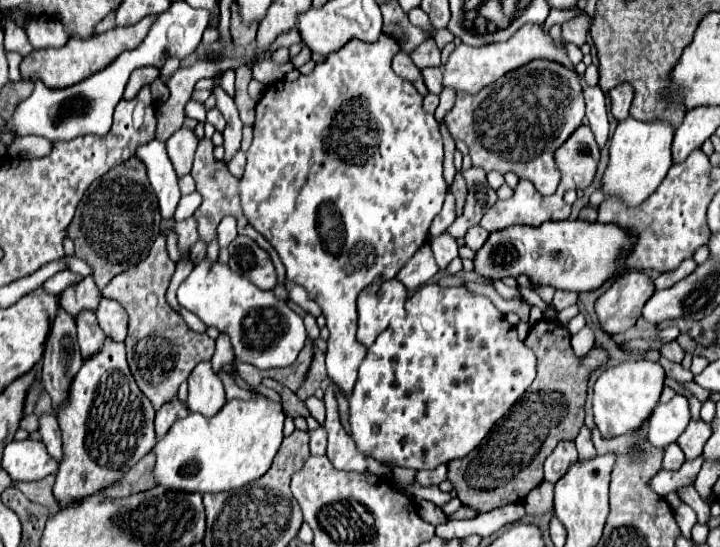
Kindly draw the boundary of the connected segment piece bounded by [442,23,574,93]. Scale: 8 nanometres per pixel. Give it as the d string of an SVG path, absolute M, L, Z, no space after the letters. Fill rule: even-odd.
M524 25L520 27L508 41L504 43L490 43L490 45L482 45L482 47L470 47L470 45L458 45L446 65L442 67L442 87L448 89L456 89L456 91L462 91L462 93L478 93L482 87L486 87L488 83L494 83L496 79L500 79L504 73L520 67L520 65L526 65L528 61L532 59L550 59L550 61L558 61L562 65L568 65L574 69L574 65L568 61L566 57L566 51L564 51L564 45L556 47L550 39L548 33L542 31L540 25Z

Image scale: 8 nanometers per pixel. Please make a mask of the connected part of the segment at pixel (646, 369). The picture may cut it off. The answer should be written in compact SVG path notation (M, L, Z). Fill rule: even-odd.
M650 359L624 361L620 365L608 367L594 383L594 423L600 429L602 437L636 431L654 411L664 387L664 379L666 373L662 365Z

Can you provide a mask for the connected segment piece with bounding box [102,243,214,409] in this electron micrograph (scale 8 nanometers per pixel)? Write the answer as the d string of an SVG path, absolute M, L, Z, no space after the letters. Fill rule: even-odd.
M154 243L144 261L116 275L110 285L102 289L102 297L120 301L128 313L128 335L124 341L128 365L140 391L152 401L154 409L160 409L164 403L174 399L180 383L188 379L190 371L200 361L210 361L214 355L214 339L210 339L206 333L192 331L184 323L182 315L168 305L166 289L172 275L174 261L166 253L166 243ZM148 293L158 295L156 307L148 307Z

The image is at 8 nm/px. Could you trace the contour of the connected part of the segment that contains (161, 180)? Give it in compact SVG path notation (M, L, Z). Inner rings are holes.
M152 139L136 149L136 157L146 165L148 181L158 195L162 217L172 217L180 199L180 189L178 175L172 169L172 161L166 153L166 145L158 139Z

